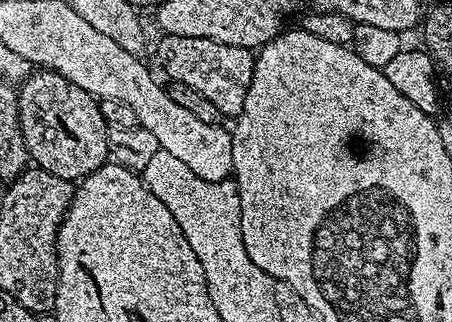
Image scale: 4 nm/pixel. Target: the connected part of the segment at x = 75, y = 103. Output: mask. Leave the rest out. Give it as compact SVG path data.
M36 68L31 72L33 74L29 73L18 86L22 136L26 136L29 159L39 169L75 183L102 168L110 158L108 125L100 111L100 103L78 88L78 84L70 84L70 80L53 70Z

